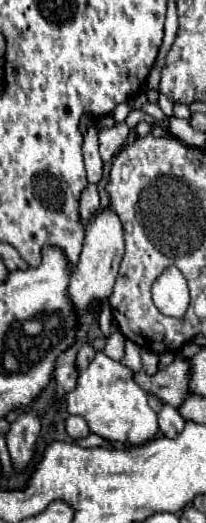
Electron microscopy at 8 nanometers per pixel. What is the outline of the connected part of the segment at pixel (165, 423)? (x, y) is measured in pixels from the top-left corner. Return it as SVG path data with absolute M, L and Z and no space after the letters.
M164 405L162 411L158 413L158 427L160 427L162 435L168 439L174 439L184 429L184 423L186 421L180 417L178 409L174 409L174 407Z

